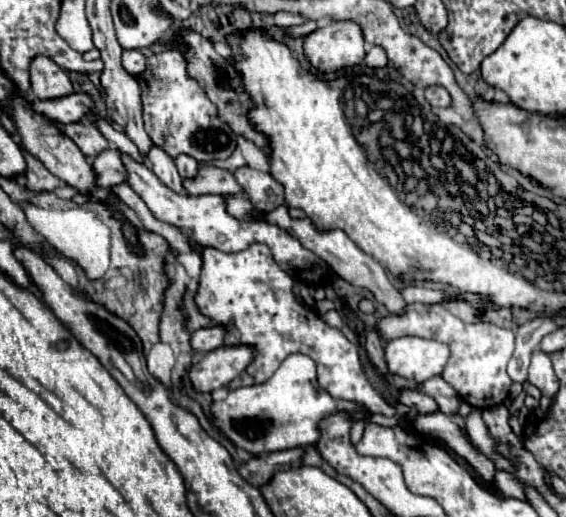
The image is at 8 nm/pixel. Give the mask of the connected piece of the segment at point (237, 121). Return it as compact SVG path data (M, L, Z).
M183 31L181 35L183 43L189 45L187 53L189 53L189 75L191 77L197 77L197 81L201 81L201 87L205 89L207 97L219 107L219 113L221 113L221 119L233 129L233 133L237 135L243 135L247 141L255 143L265 155L271 155L271 143L269 143L269 137L261 131L255 129L255 125L251 123L249 119L249 111L255 107L255 103L251 101L249 93L245 91L245 85L243 85L243 77L241 73L235 69L235 65L231 61L227 61L223 55L219 55L213 47L213 43L205 37L201 37L199 33L193 33L193 31Z

